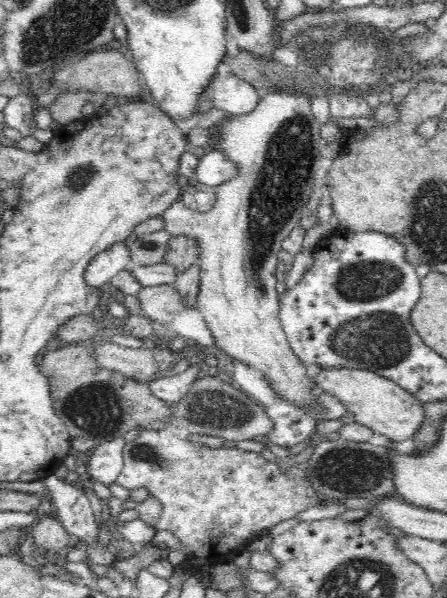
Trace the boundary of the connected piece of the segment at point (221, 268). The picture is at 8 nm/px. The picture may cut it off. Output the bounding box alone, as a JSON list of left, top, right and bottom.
[162,91,325,409]

